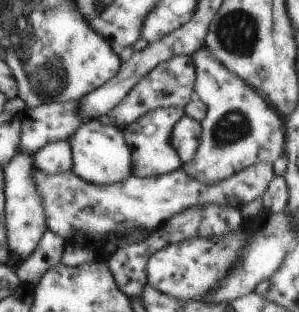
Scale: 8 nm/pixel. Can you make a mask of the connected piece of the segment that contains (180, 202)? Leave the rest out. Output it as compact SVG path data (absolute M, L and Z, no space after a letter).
M259 162L216 184L204 184L179 168L162 176L142 178L129 174L109 185L95 185L77 177L73 170L47 175L34 165L32 169L32 180L42 197L48 229L64 241L81 243L82 246L89 245L89 241L97 241L98 247L107 238L131 228L145 228L150 233L154 232L171 216L191 206L214 203L241 209L250 201L261 198L274 176L273 165Z

